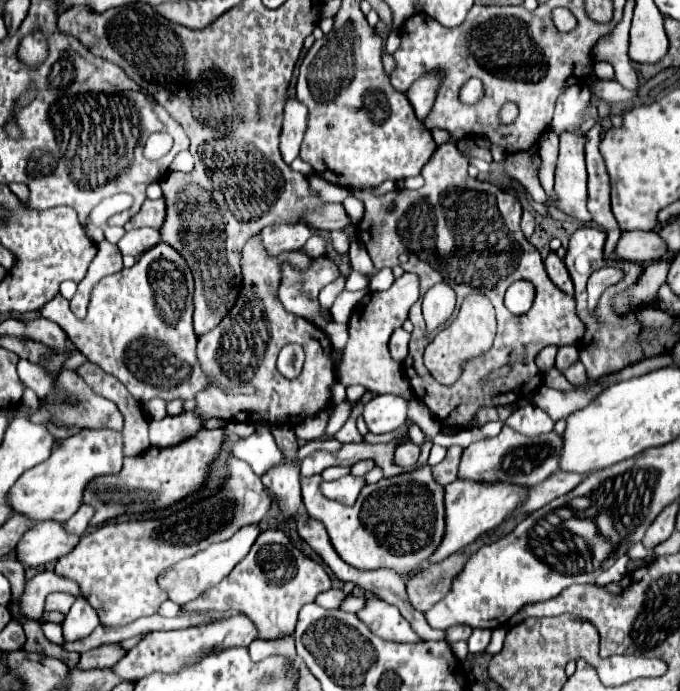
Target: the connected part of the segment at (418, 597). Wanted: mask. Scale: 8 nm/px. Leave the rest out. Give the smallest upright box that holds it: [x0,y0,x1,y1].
[408,551,468,611]

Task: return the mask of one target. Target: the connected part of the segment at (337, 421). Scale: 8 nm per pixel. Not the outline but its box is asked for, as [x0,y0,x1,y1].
[326,401,352,435]

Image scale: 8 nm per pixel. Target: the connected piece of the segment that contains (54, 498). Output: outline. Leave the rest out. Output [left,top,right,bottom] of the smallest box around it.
[8,429,124,521]

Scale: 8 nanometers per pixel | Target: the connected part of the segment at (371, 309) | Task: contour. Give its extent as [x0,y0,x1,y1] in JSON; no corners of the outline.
[338,273,420,399]

